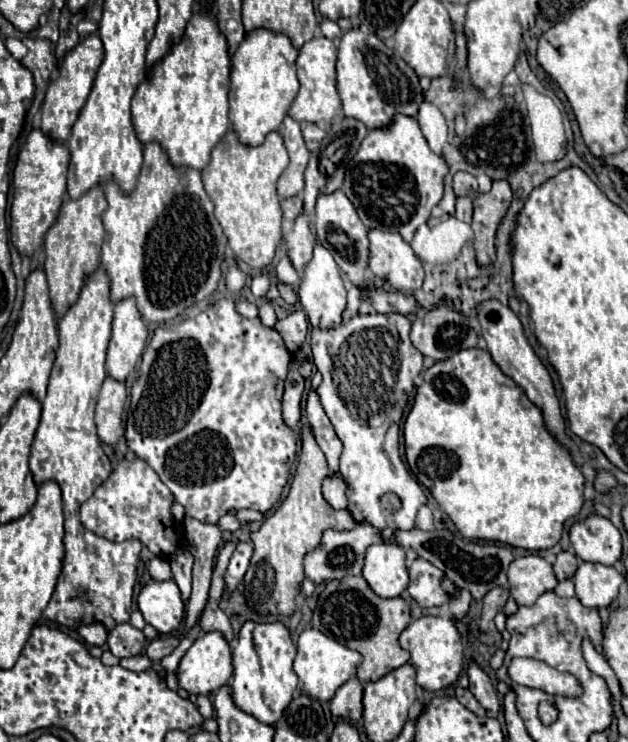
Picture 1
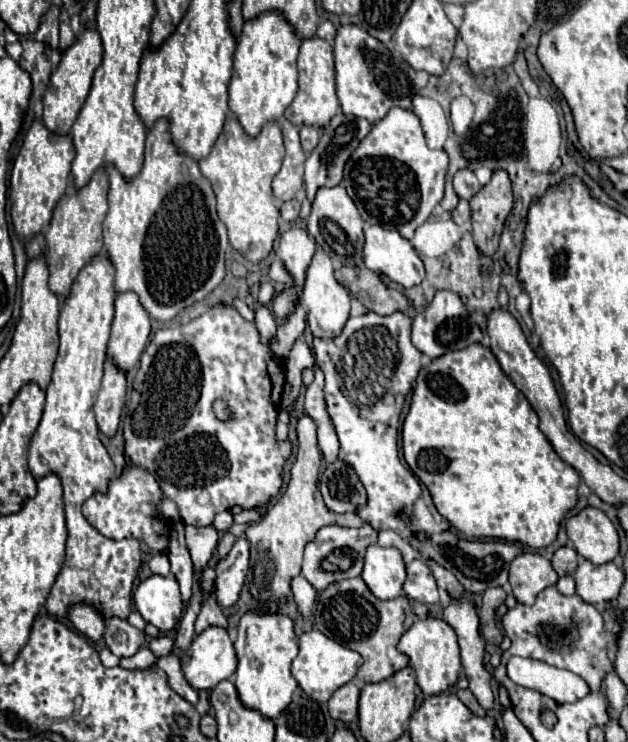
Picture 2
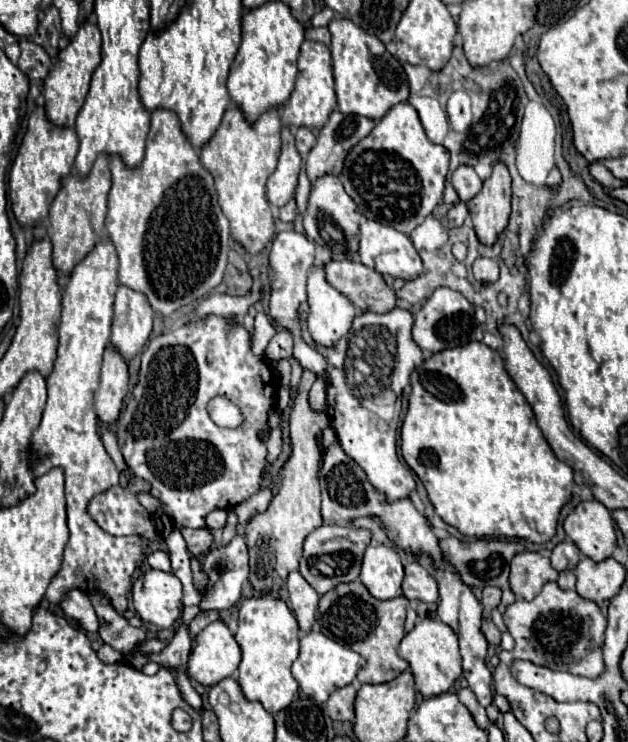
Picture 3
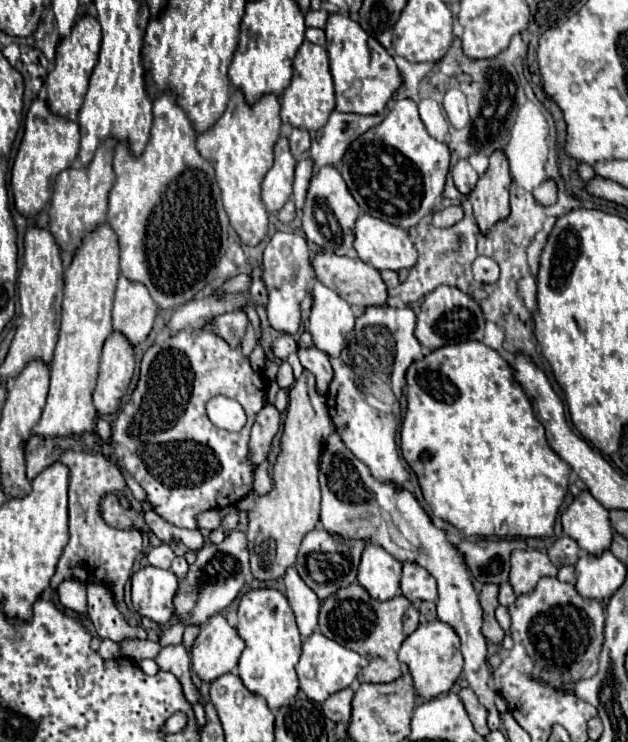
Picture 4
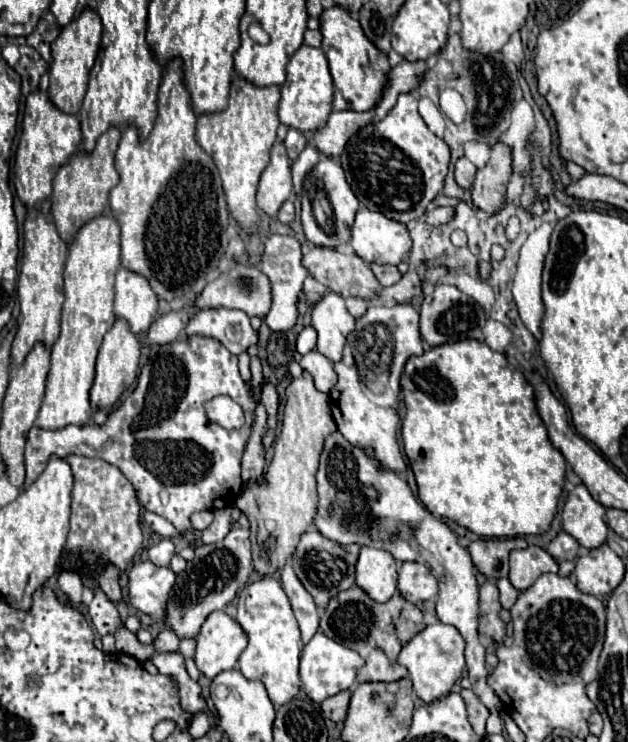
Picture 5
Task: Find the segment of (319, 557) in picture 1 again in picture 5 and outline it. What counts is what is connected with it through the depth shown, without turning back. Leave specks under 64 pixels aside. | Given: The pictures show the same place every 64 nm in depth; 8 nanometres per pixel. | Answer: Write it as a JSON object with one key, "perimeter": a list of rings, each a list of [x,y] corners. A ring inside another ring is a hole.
{"perimeter":[[[308,528],[302,534],[302,538],[292,554],[292,566],[294,566],[298,580],[302,582],[306,592],[314,598],[314,604],[318,608],[326,608],[330,598],[334,598],[342,590],[348,590],[354,584],[354,566],[358,560],[358,550],[360,550],[360,546],[356,546],[356,544],[342,546],[342,544],[336,544],[336,542],[320,536],[320,532],[316,532],[316,528]]]}

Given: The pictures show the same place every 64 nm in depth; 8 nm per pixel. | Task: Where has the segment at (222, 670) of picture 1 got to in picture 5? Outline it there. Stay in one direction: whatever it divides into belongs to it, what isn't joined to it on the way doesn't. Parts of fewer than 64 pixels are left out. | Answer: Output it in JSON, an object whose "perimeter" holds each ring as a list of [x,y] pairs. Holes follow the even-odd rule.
{"perimeter":[[[216,610],[202,624],[196,642],[194,662],[198,670],[206,678],[214,678],[222,670],[236,666],[248,644],[248,636],[234,618],[230,618],[224,610]]]}

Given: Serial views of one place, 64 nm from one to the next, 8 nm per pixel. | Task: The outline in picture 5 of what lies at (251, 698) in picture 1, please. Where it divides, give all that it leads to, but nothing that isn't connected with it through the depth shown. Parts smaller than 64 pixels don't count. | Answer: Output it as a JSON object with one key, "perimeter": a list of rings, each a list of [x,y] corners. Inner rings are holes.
{"perimeter":[[[272,576],[246,584],[238,596],[236,620],[248,636],[248,646],[240,654],[240,670],[246,678],[258,678],[264,682],[270,700],[280,706],[294,699],[300,690],[298,658],[300,658],[300,630],[296,616],[290,608],[290,600],[280,582]]]}

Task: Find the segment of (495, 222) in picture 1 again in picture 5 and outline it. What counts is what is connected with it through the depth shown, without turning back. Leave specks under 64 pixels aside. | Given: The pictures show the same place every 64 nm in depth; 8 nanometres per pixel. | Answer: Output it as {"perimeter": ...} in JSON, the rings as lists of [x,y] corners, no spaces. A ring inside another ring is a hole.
{"perimeter":[[[496,142],[492,146],[492,156],[484,168],[476,172],[476,180],[472,186],[472,200],[478,208],[496,212],[502,206],[506,186],[512,176],[512,150]]]}

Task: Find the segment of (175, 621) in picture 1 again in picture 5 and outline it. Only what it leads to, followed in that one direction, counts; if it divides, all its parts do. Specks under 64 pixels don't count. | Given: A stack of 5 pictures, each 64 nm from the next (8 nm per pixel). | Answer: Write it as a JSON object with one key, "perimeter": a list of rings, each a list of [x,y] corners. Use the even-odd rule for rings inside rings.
{"perimeter":[[[150,560],[134,564],[128,580],[130,604],[140,612],[150,614],[154,620],[162,620],[174,578],[176,574],[170,568],[160,568]]]}

